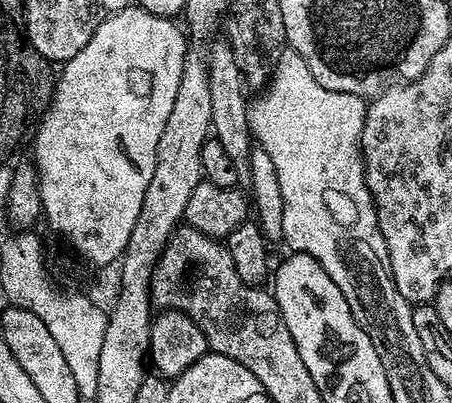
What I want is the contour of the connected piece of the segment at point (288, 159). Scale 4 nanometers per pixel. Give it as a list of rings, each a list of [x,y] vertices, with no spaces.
[[[287,50],[279,58],[271,83],[258,96],[261,97],[252,101],[249,109],[249,130],[260,151],[266,152],[271,162],[275,162],[279,186],[283,190],[284,243],[290,244],[293,252],[311,254],[311,258],[331,274],[331,282],[343,290],[343,298],[347,298],[347,306],[351,306],[351,314],[359,324],[365,325],[369,336],[377,336],[377,324],[393,324],[393,316],[397,316],[397,324],[401,324],[401,340],[397,340],[397,348],[385,348],[385,356],[379,356],[382,364],[393,368],[390,384],[397,384],[401,368],[421,368],[421,364],[427,364],[427,358],[423,358],[423,345],[416,333],[413,308],[403,294],[397,292],[393,281],[387,242],[377,225],[377,207],[365,181],[361,135],[366,101],[355,94],[343,94],[319,86],[319,82],[311,78],[307,62],[292,50]]]

